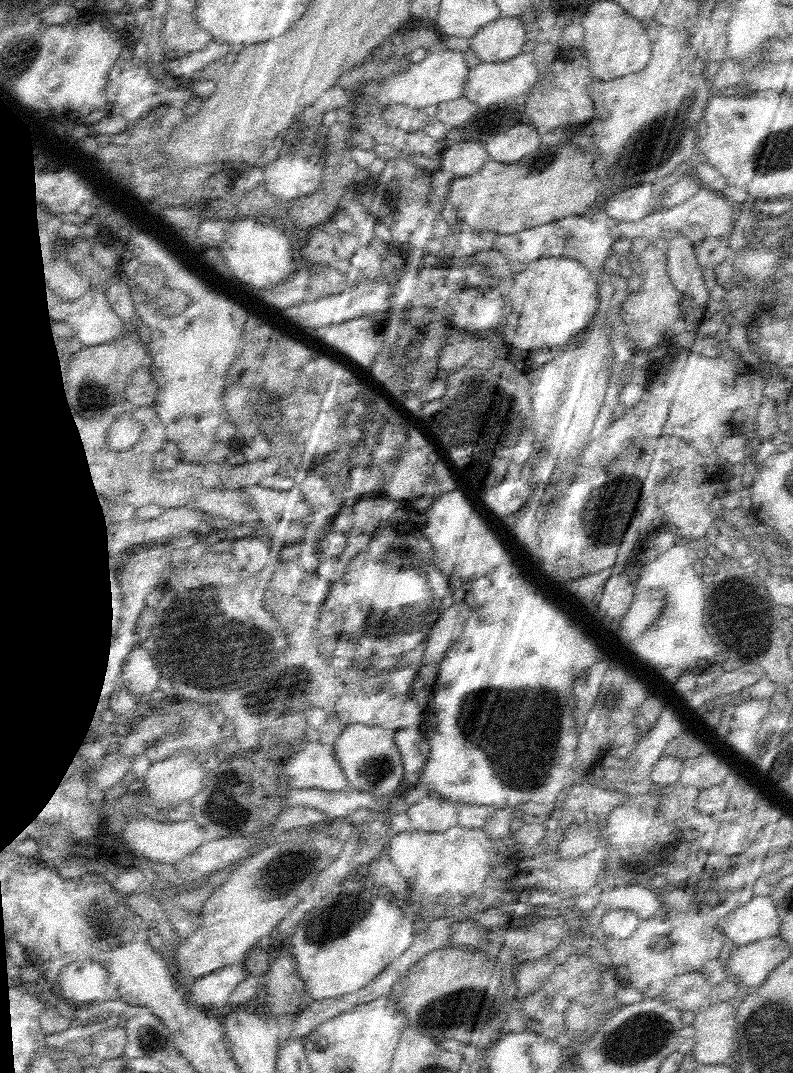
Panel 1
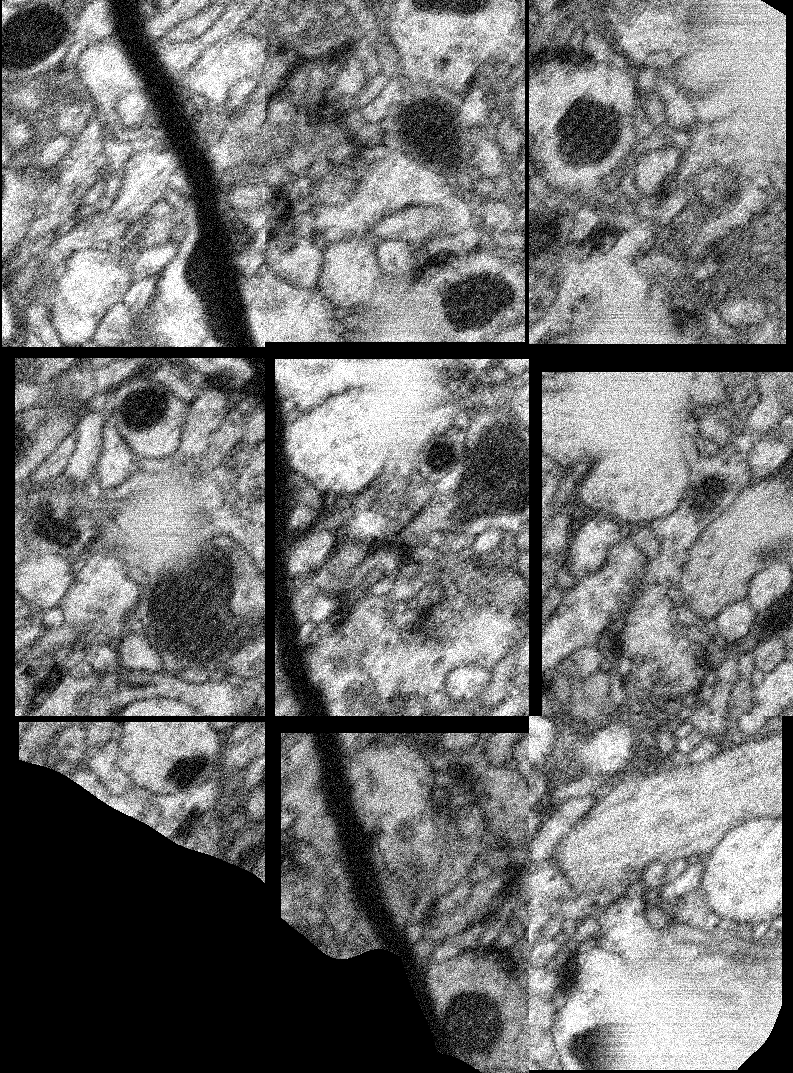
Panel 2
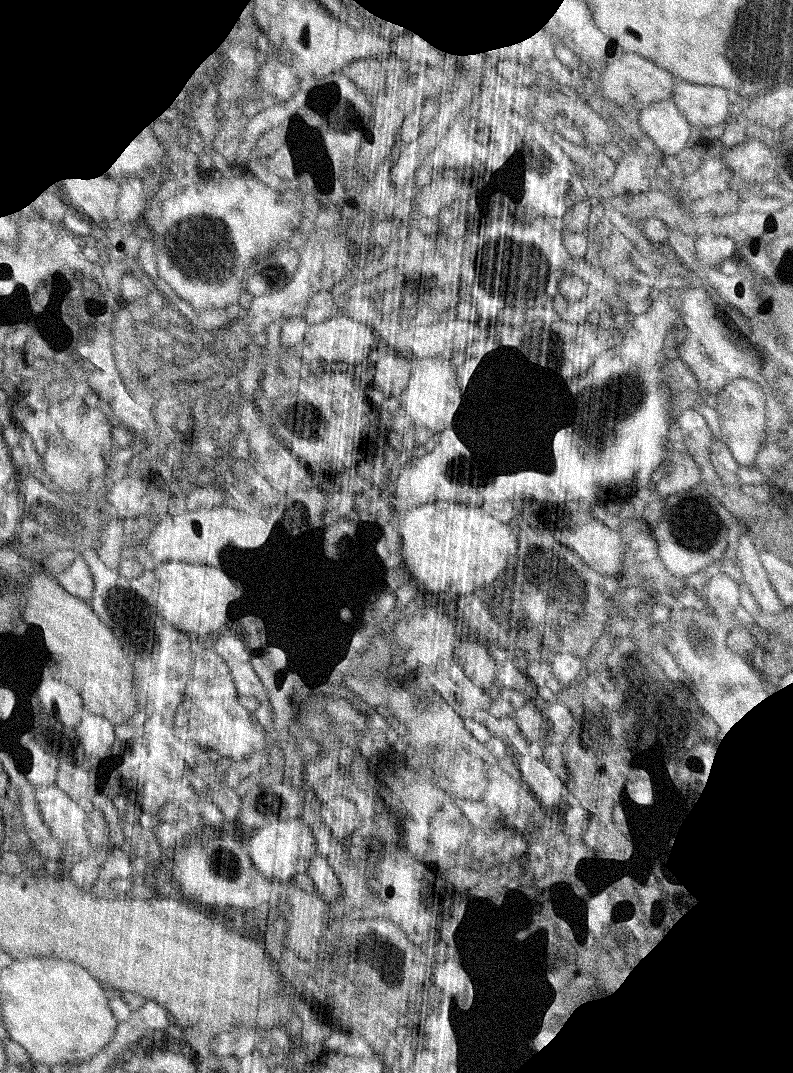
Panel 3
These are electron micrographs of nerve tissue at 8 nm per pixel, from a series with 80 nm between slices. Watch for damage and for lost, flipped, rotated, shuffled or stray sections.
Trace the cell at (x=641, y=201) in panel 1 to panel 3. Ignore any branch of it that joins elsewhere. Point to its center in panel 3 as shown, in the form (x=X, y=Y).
(x=77, y=580)

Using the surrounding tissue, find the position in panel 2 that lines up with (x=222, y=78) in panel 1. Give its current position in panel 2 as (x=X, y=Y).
(x=673, y=854)

